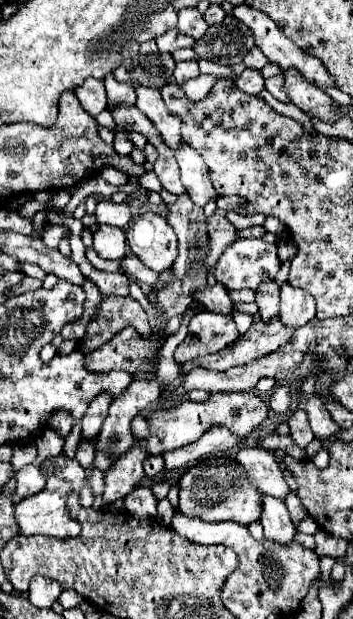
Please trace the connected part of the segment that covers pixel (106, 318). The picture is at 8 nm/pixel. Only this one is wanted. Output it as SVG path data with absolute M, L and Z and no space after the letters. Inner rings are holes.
M104 296L96 316L88 322L84 338L78 342L78 350L84 354L94 352L94 348L112 340L122 328L132 326L140 336L150 338L152 328L148 324L146 310L132 296Z

